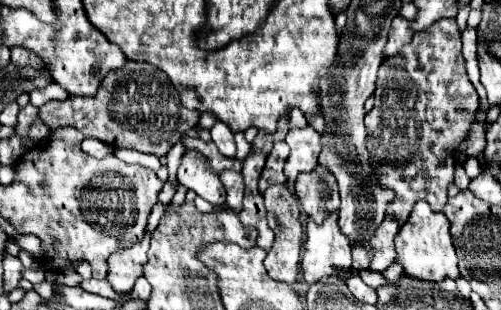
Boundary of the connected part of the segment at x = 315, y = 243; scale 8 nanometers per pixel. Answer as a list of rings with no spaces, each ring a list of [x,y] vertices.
[[[331,214],[321,226],[307,220],[305,228],[307,240],[301,268],[307,284],[339,276],[339,272],[351,272],[351,244],[347,244],[347,238],[339,232],[337,214]]]

